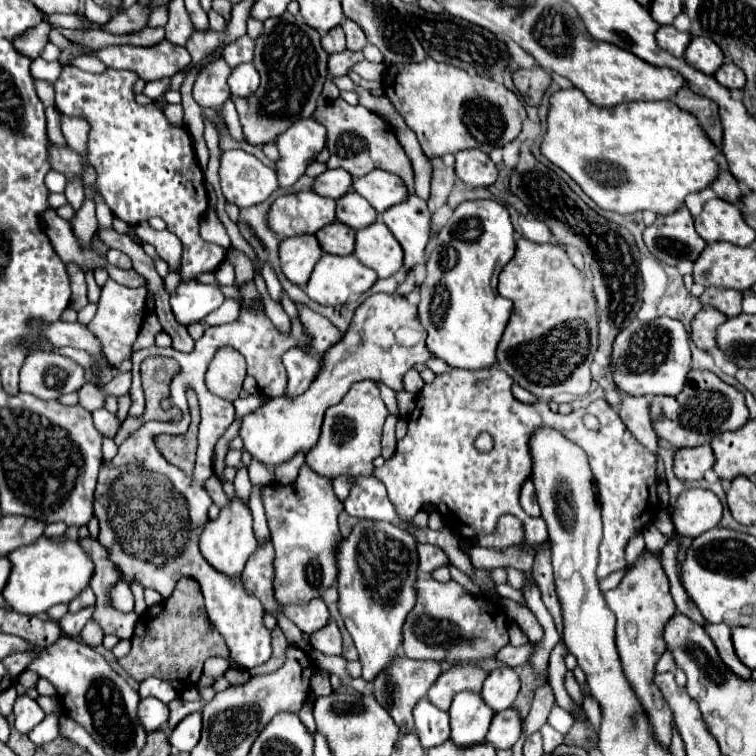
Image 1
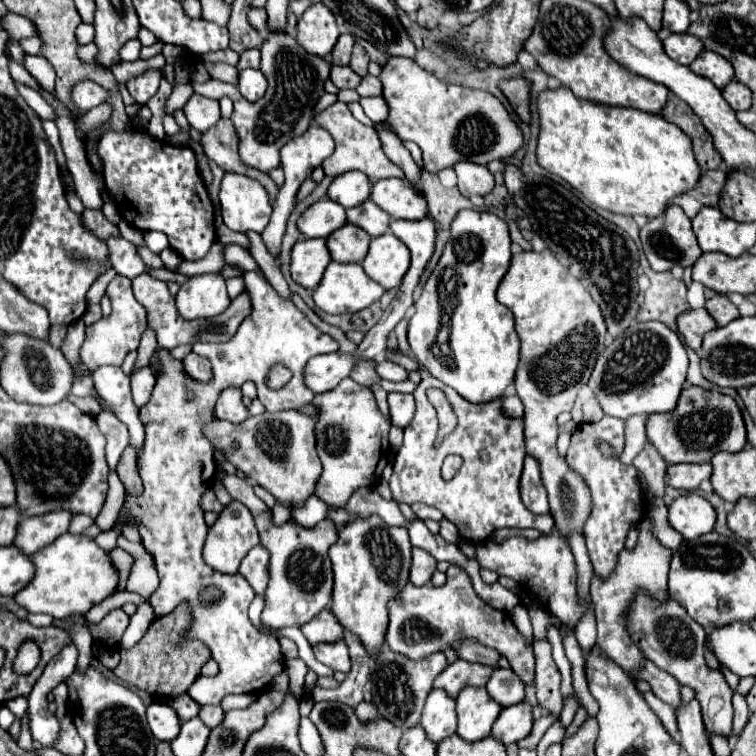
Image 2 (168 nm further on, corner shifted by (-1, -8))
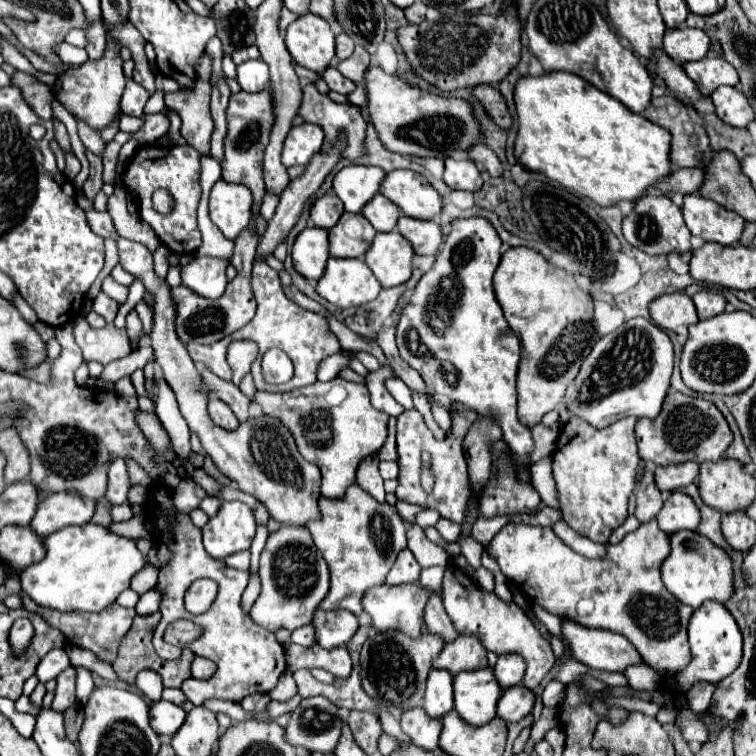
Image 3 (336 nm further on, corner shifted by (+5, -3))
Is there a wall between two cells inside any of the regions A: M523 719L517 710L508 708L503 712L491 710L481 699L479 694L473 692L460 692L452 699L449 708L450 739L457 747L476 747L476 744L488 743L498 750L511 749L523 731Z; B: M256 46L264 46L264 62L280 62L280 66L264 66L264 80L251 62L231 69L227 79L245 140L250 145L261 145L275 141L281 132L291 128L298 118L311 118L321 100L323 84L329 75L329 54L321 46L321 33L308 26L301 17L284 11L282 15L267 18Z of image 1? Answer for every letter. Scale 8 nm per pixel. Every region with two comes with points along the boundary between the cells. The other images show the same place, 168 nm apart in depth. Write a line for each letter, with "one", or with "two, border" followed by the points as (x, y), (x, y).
A: two, border (495, 713), (484, 736), (485, 742)
B: two, border (259, 83), (256, 89), (247, 97), (231, 95)

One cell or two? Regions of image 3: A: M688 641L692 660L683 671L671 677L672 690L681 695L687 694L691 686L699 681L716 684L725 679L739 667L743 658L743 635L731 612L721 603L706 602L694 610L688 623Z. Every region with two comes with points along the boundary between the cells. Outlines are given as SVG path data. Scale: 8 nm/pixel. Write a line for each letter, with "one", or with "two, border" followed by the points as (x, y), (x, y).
A: one

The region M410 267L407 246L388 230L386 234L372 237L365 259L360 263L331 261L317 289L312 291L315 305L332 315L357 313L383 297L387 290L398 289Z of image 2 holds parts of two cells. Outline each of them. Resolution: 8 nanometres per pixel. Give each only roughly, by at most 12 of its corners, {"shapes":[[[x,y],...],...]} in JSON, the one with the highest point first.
{"shapes":[[[388,230],[372,237],[366,274],[385,291],[398,289],[410,252]],[[331,261],[315,305],[332,315],[357,313],[385,289],[361,263]]]}

